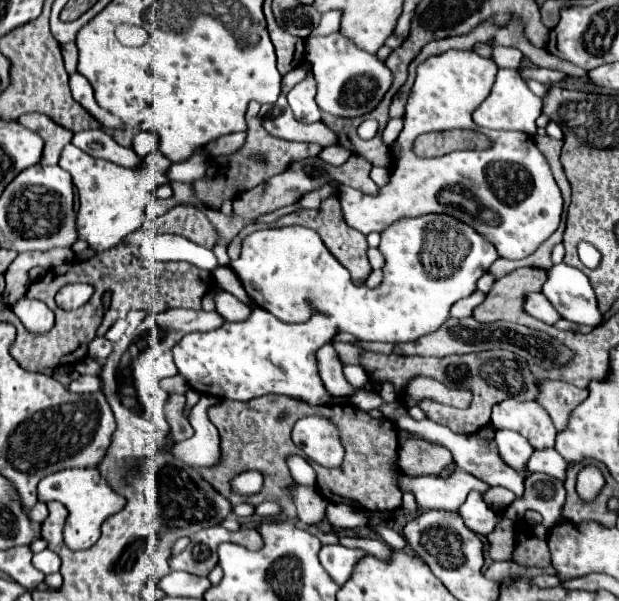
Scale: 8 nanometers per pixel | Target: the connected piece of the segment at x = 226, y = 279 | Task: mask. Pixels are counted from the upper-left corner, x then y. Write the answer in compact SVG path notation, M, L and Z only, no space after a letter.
M216 266L216 268L212 270L212 278L216 280L216 284L218 284L220 288L228 290L228 292L234 294L238 300L242 300L242 302L248 304L248 306L254 306L254 304L250 302L250 296L246 294L246 290L242 290L242 284L240 284L238 276L236 276L228 266Z

